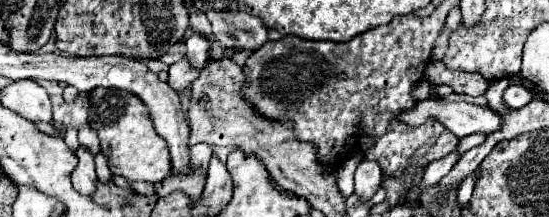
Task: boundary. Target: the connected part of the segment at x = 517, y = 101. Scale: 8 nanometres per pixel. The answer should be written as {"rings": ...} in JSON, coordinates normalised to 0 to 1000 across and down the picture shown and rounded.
{"rings":[[[927,392],[920,419],[920,465],[934,502],[960,484],[967,456],[971,456],[971,419],[953,401],[953,392]]]}

